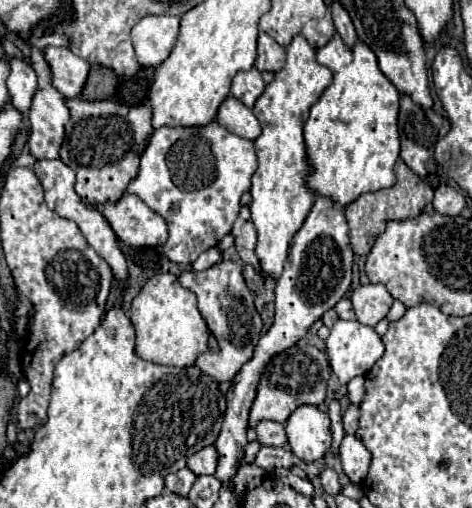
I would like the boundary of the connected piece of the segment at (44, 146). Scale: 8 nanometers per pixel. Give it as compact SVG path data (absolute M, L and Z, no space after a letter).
M31 49L31 61L33 61L33 69L39 75L39 91L35 93L33 105L29 109L29 123L31 123L31 133L29 133L29 147L31 147L31 155L35 159L59 159L59 149L65 137L65 123L69 119L69 109L65 107L63 95L51 85L51 71L49 65L43 59L43 51L39 49Z

